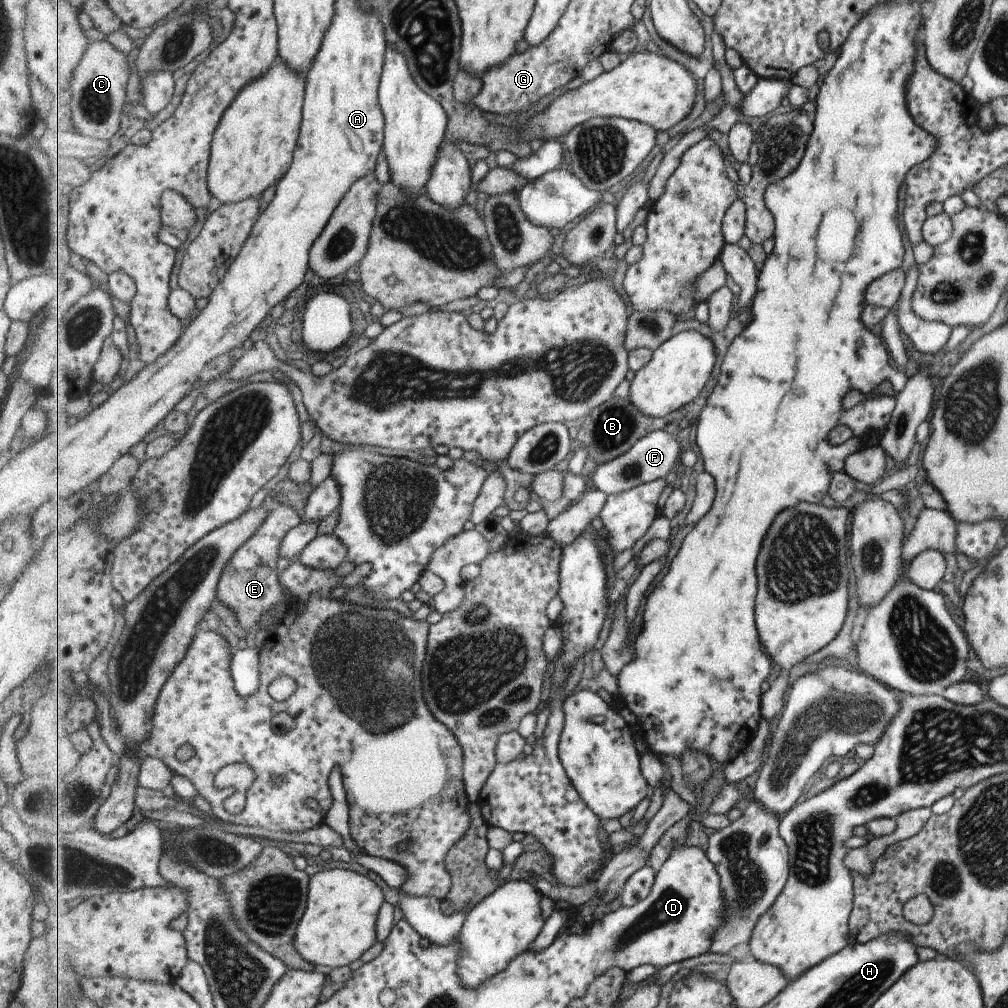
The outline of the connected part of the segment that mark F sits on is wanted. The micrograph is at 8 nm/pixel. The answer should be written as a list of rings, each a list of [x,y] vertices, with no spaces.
[[[655,430],[655,432],[651,432],[639,440],[629,452],[613,458],[609,462],[596,464],[595,470],[589,475],[590,487],[601,490],[609,496],[627,492],[661,478],[670,478],[677,460],[682,458],[682,454],[680,439],[677,435],[663,430]]]

